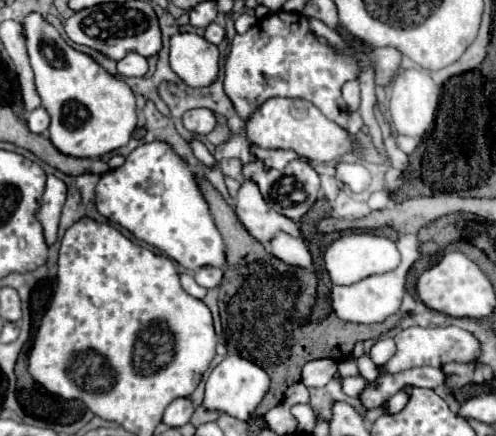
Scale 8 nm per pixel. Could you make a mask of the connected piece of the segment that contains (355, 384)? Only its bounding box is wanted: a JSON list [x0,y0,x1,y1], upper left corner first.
[341,375,365,397]

